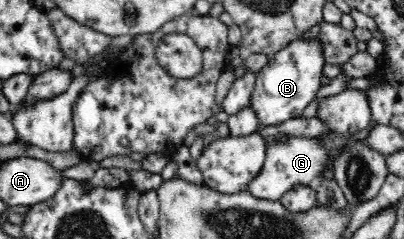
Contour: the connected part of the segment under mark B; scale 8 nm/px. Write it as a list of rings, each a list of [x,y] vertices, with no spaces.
[[[293,40],[288,46],[273,54],[263,69],[256,73],[255,88],[251,99],[252,111],[260,126],[278,126],[287,120],[303,116],[303,111],[320,90],[324,68],[324,55],[320,41]]]

